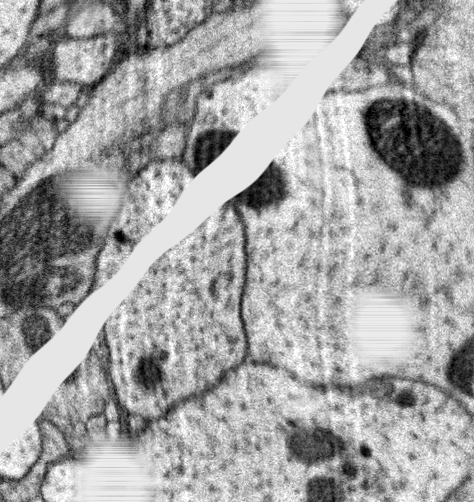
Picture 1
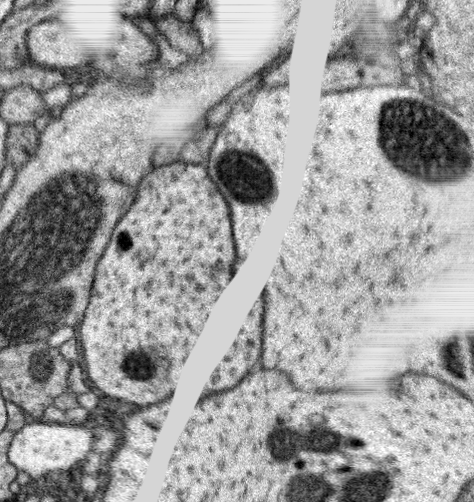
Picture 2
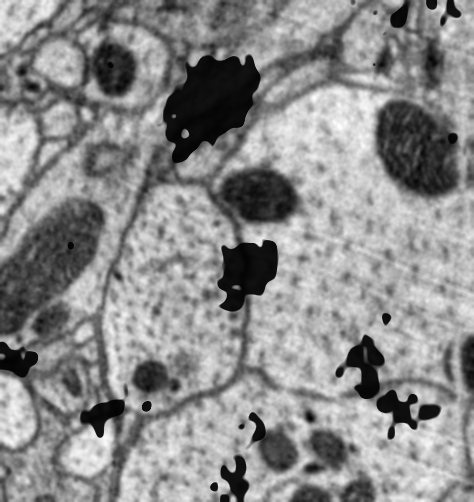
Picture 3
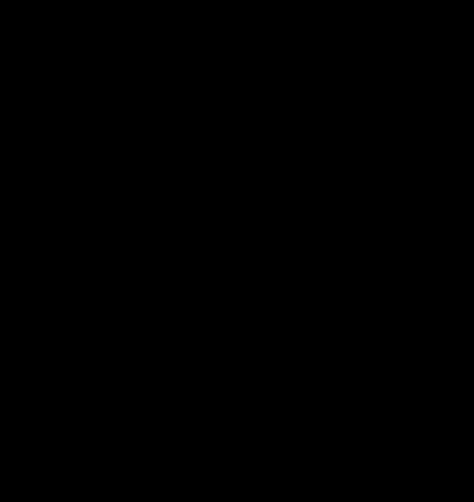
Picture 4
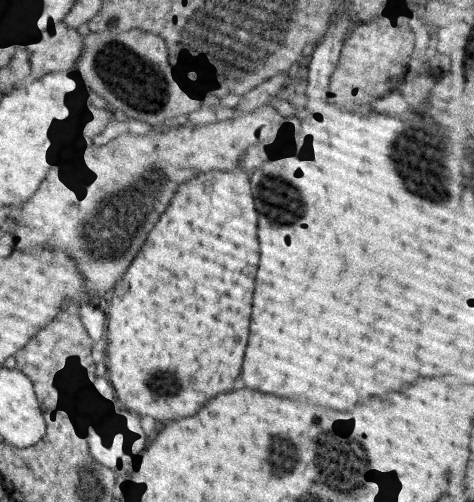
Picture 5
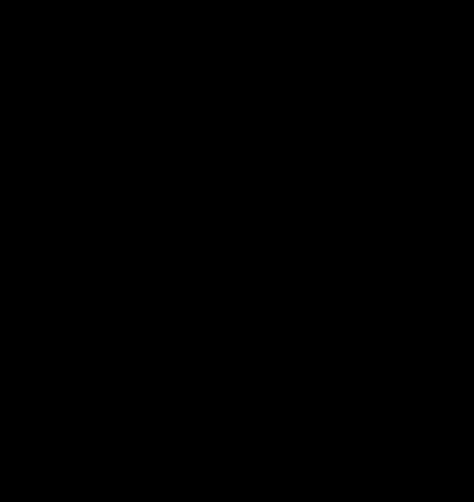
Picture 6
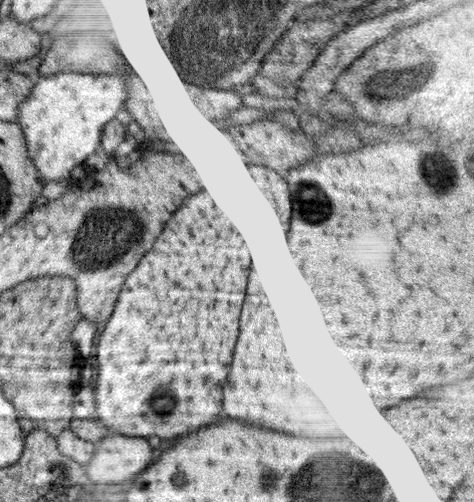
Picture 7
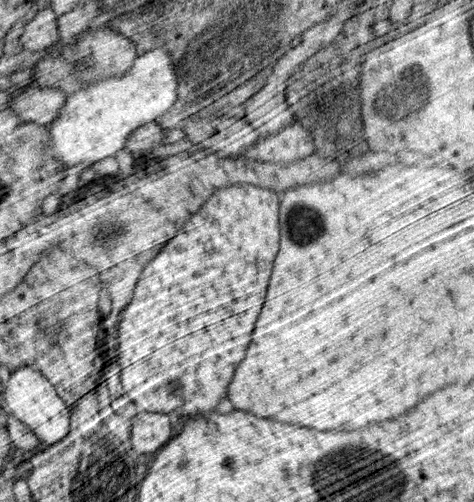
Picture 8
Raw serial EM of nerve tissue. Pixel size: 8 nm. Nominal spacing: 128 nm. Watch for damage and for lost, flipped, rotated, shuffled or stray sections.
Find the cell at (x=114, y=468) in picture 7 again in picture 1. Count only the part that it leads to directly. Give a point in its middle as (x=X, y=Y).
(x=73, y=485)

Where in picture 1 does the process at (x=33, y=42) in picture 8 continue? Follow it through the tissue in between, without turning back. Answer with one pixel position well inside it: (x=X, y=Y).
(x=86, y=60)

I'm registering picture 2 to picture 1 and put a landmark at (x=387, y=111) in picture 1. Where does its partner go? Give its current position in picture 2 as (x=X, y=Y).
(x=392, y=106)

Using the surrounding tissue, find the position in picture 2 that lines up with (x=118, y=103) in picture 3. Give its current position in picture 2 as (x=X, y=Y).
(x=119, y=94)

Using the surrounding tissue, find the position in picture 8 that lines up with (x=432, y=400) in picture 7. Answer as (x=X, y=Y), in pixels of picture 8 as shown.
(x=415, y=409)

